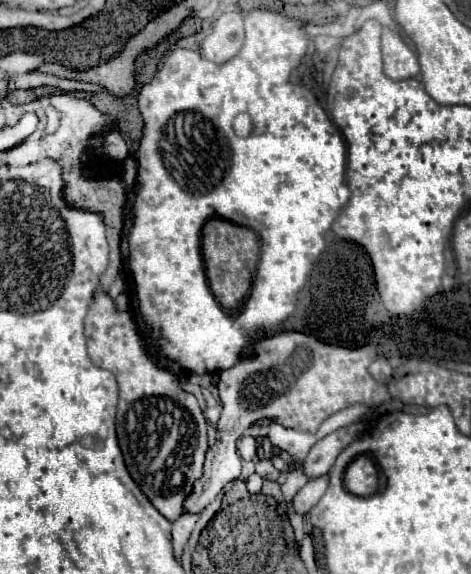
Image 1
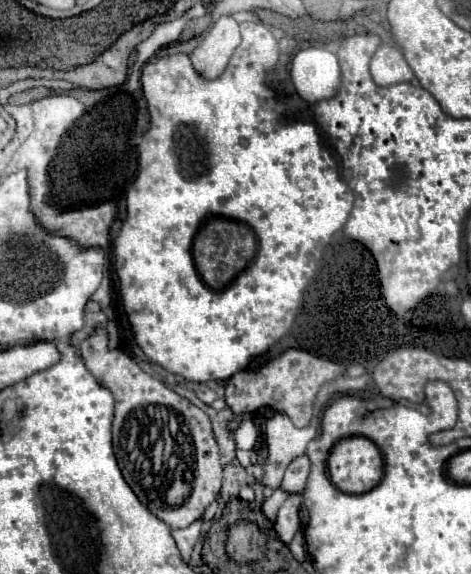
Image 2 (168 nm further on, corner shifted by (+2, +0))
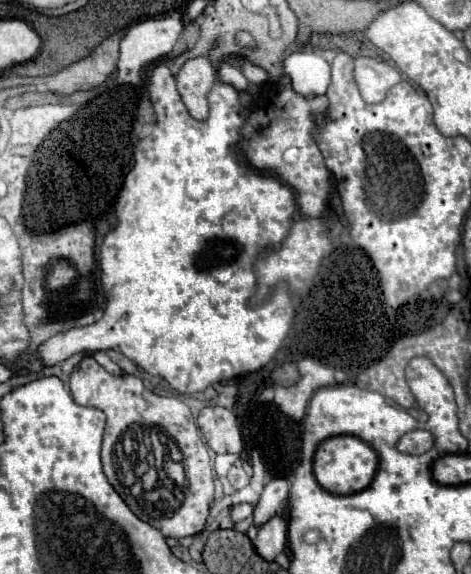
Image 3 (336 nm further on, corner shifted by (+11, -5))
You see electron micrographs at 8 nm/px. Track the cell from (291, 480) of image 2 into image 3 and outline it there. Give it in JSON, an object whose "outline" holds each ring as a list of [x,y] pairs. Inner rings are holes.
{"outline":[[[273,478],[265,486],[265,490],[253,510],[253,526],[263,526],[269,518],[273,518],[277,508],[287,500],[289,488],[291,488],[291,484],[287,478]]]}

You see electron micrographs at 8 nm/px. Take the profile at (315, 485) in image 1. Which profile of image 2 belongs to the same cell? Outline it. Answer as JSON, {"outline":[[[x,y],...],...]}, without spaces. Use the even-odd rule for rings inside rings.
{"outline":[[[292,493],[292,495],[288,495],[288,499],[284,501],[284,505],[278,511],[276,531],[278,531],[278,537],[284,543],[290,543],[292,537],[294,537],[294,533],[300,529],[298,509],[300,509],[302,501],[304,501],[304,495],[302,493]]]}

